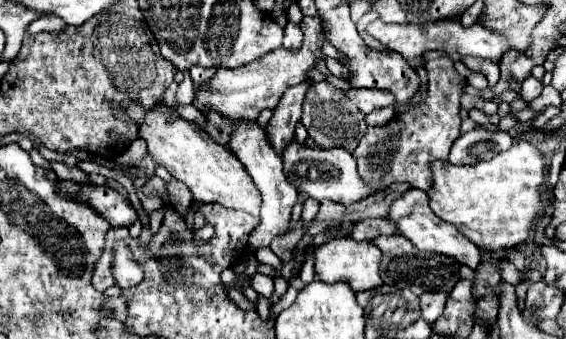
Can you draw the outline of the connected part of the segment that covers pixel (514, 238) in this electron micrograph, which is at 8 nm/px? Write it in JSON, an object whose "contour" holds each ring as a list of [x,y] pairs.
{"contour":[[[515,141],[509,151],[497,153],[493,159],[479,161],[477,165],[451,165],[445,161],[433,161],[431,171],[433,171],[433,185],[427,197],[431,211],[439,219],[455,225],[467,239],[471,239],[477,247],[487,251],[511,249],[525,243],[533,221],[543,209],[539,191],[545,181],[545,167],[543,167],[543,155],[537,151],[535,145],[527,141]]]}

